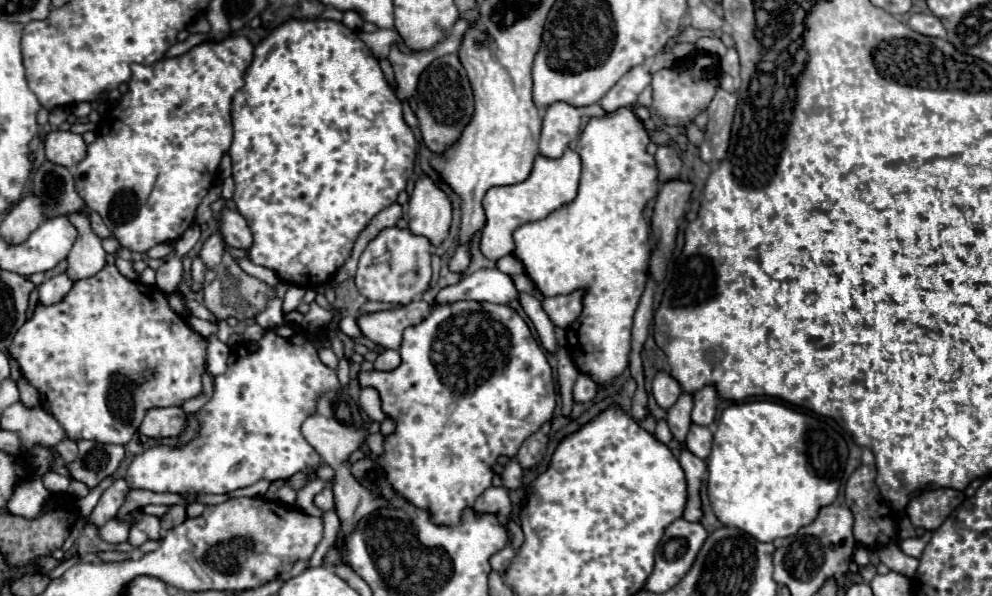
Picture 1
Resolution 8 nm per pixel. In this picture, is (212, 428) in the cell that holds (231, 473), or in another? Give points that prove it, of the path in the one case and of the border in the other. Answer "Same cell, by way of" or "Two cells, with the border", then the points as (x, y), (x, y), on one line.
Same cell, by way of (225, 478)

